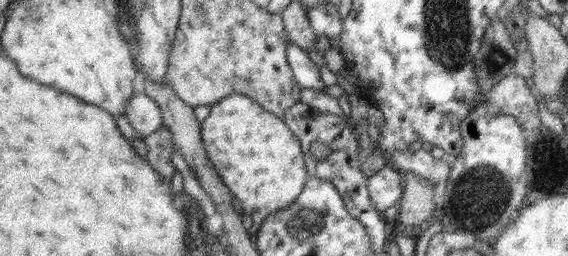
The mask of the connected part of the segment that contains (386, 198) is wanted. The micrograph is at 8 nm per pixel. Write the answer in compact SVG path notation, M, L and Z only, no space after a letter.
M391 165L369 177L367 189L372 204L380 213L394 206L404 195L400 175Z

